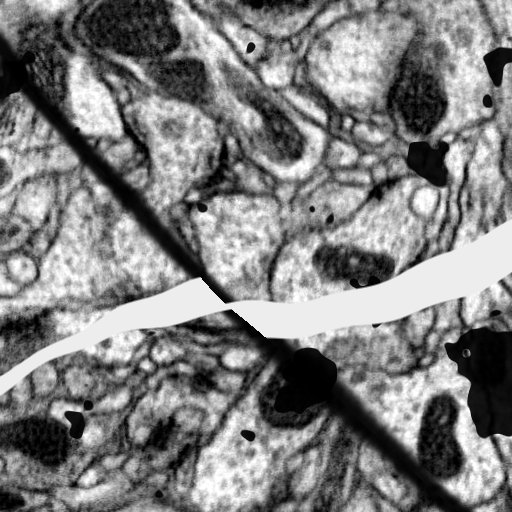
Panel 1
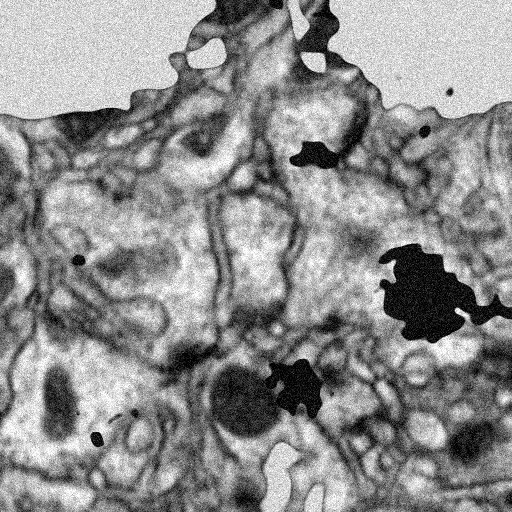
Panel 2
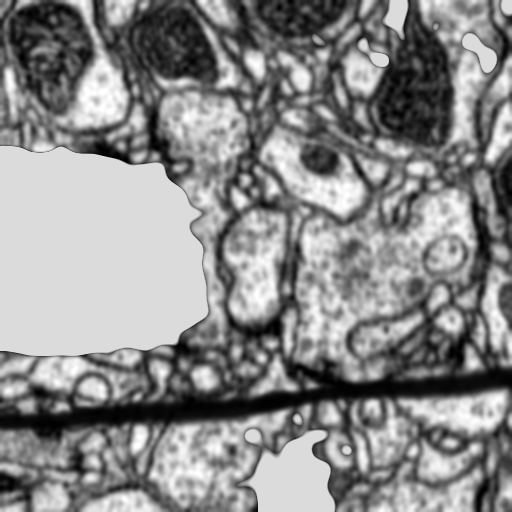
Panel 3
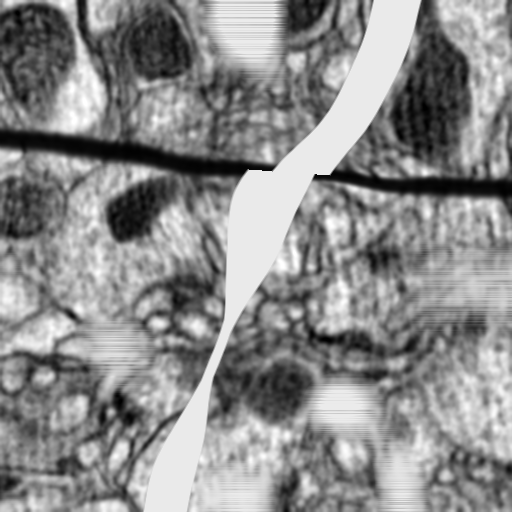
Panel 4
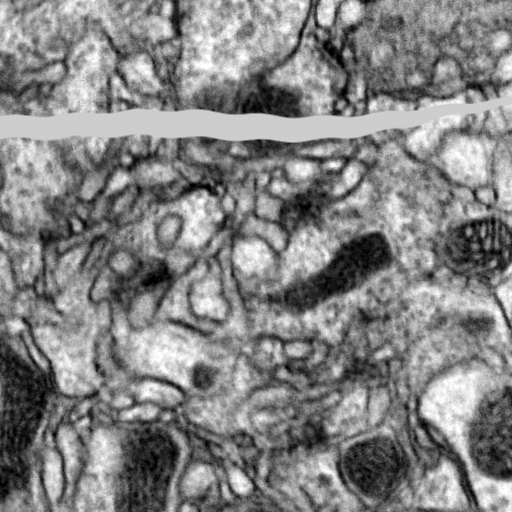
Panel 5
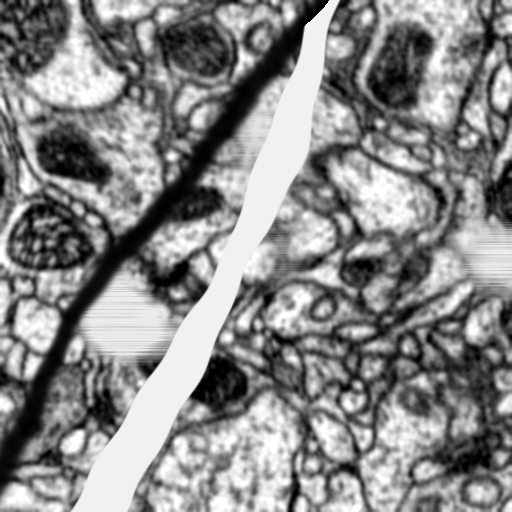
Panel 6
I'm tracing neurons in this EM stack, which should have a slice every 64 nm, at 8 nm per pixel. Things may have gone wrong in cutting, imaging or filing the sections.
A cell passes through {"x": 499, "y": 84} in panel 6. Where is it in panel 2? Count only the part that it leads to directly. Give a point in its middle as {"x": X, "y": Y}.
{"x": 12, "y": 143}

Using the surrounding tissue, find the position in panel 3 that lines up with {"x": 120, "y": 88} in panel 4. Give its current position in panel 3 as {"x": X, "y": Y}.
{"x": 140, "y": 84}

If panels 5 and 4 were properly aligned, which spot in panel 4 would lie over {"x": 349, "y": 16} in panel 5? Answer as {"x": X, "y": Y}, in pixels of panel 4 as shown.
{"x": 95, "y": 447}

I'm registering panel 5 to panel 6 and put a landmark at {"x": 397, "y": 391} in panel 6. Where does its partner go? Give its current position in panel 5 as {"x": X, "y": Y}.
{"x": 92, "y": 165}

